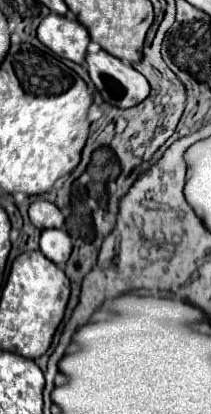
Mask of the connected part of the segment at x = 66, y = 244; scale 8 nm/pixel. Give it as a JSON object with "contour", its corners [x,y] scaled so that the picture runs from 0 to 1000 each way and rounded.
{"contour":[[[213,553],[194,563],[194,606],[280,645],[308,645],[346,606],[346,577],[299,553]]]}

